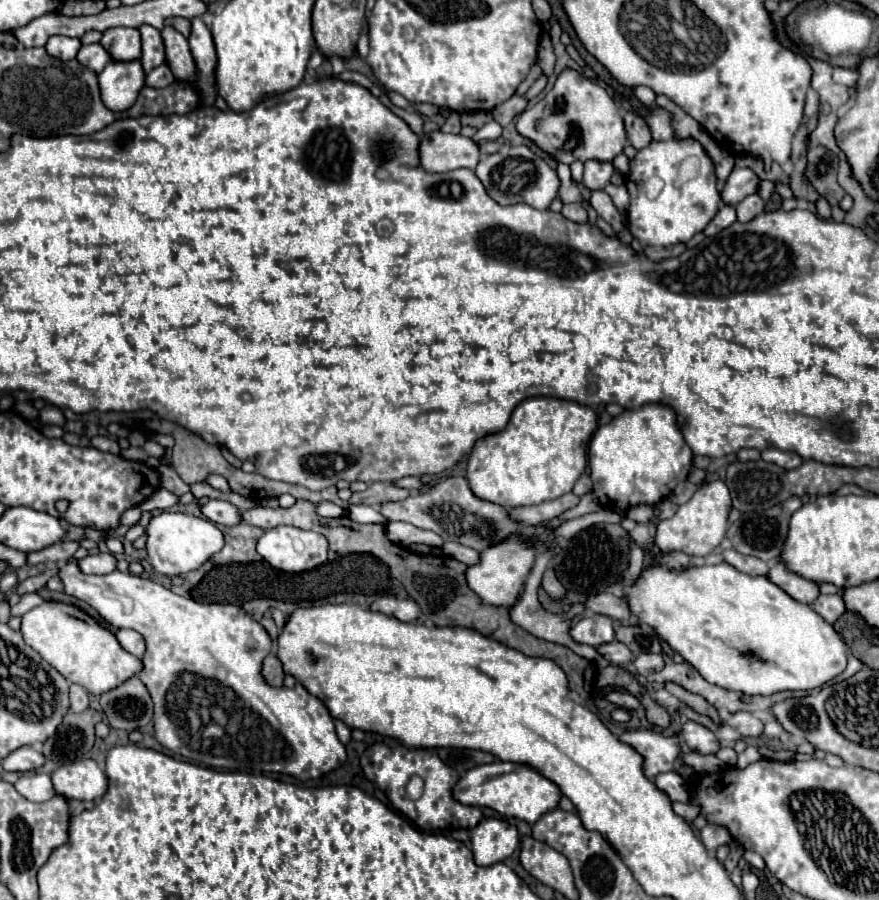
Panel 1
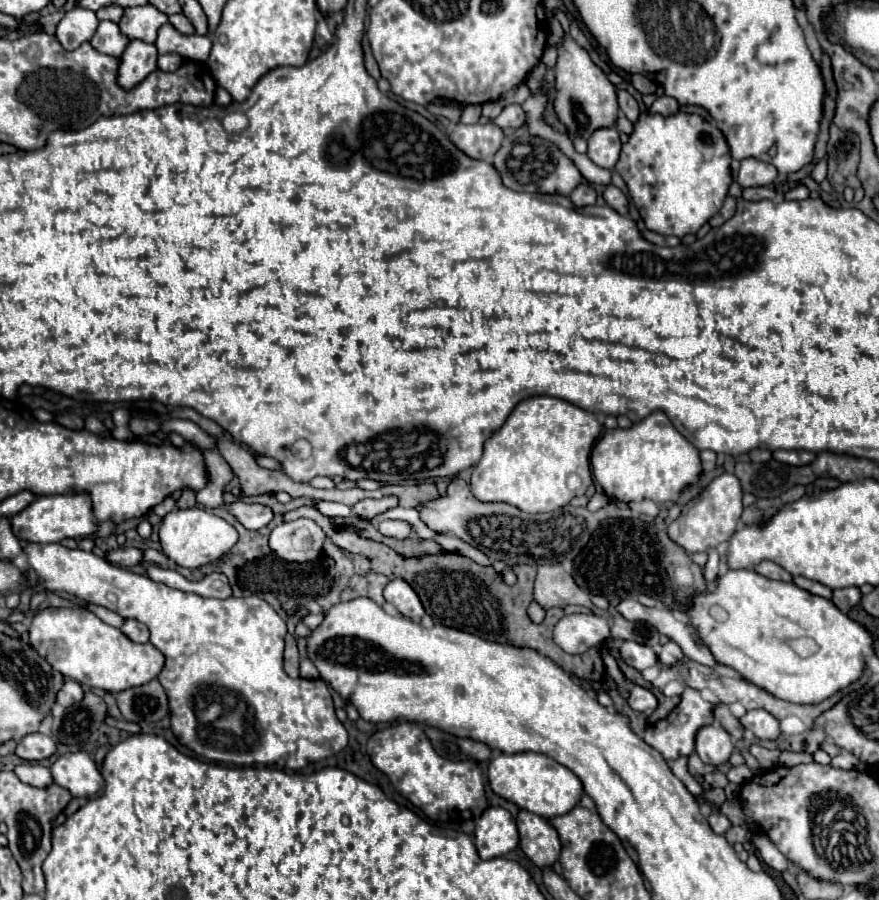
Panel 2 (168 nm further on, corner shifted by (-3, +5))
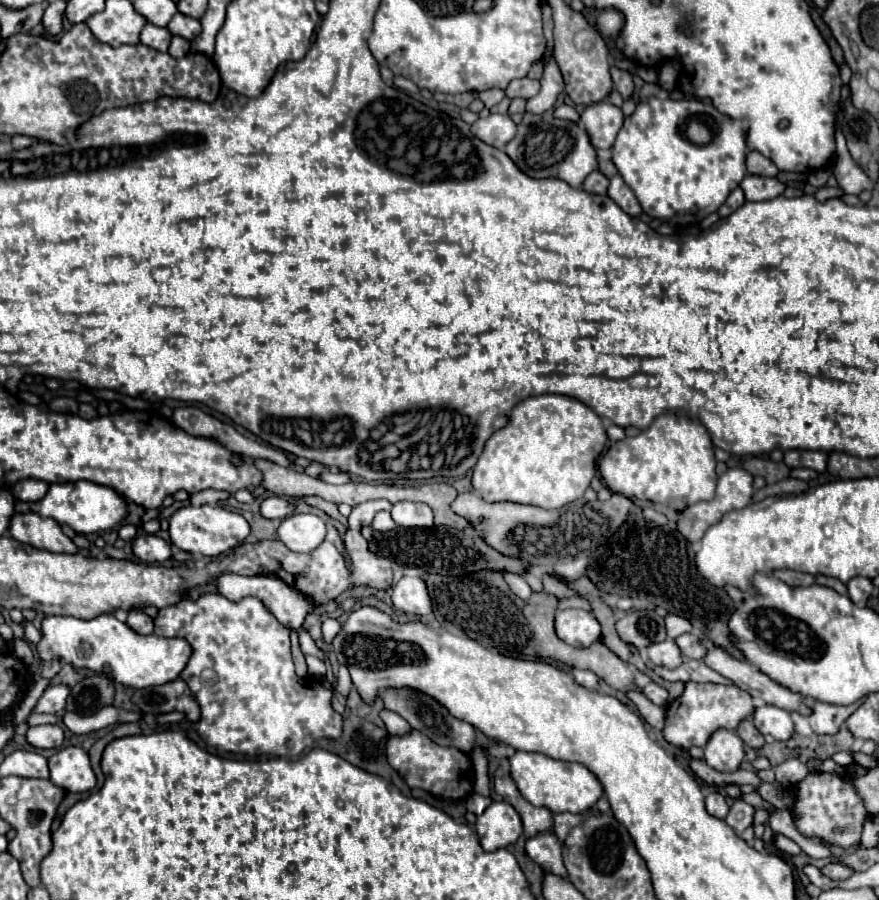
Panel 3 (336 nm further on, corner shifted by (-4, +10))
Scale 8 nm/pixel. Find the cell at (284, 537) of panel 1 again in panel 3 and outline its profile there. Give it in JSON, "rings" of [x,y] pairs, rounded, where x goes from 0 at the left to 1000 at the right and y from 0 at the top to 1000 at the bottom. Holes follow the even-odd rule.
{"rings":[[[333,571],[317,582],[315,596],[333,613],[354,613],[370,598],[370,582],[358,571]]]}

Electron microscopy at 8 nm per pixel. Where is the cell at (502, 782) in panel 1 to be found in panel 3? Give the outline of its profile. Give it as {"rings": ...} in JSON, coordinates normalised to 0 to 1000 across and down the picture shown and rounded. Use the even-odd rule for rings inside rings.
{"rings":[[[586,836],[579,842],[579,860],[597,889],[602,889],[606,896],[620,896],[629,904],[663,902],[672,898],[686,882],[681,867],[663,849],[629,844],[611,836]]]}

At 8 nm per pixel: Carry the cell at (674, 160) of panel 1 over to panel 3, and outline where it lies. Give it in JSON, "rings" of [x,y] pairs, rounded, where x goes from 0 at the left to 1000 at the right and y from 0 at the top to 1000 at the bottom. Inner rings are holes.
{"rings":[[[736,109],[732,111],[720,129],[711,131],[709,142],[702,149],[697,162],[697,182],[711,198],[713,207],[722,213],[729,231],[741,242],[761,244],[772,251],[793,249],[802,240],[818,233],[827,222],[829,213],[841,207],[848,189],[848,162],[850,136],[834,133],[802,111],[763,111],[763,109]]]}

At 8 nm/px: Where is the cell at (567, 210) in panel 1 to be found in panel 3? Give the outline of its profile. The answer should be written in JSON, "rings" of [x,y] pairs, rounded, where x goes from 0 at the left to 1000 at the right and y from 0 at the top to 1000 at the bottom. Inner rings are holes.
{"rings":[[[681,189],[672,191],[663,202],[663,211],[670,216],[679,216],[679,218],[691,216],[691,207],[693,207],[693,200]]]}

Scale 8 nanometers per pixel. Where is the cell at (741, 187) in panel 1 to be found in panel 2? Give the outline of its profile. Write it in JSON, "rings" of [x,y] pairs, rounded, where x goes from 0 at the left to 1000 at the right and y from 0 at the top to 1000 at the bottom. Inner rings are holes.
{"rings":[[[846,177],[840,188],[840,203],[842,208],[860,208],[860,206],[876,206],[885,197],[885,190],[869,179],[862,177]]]}

